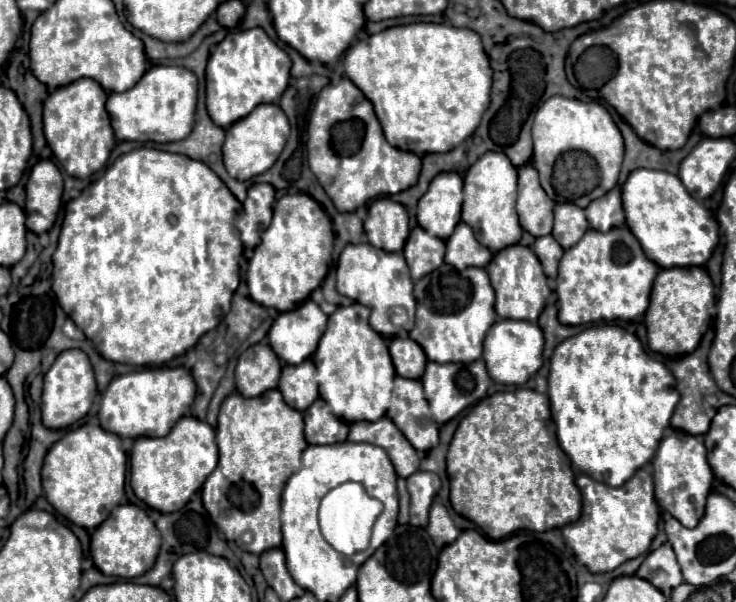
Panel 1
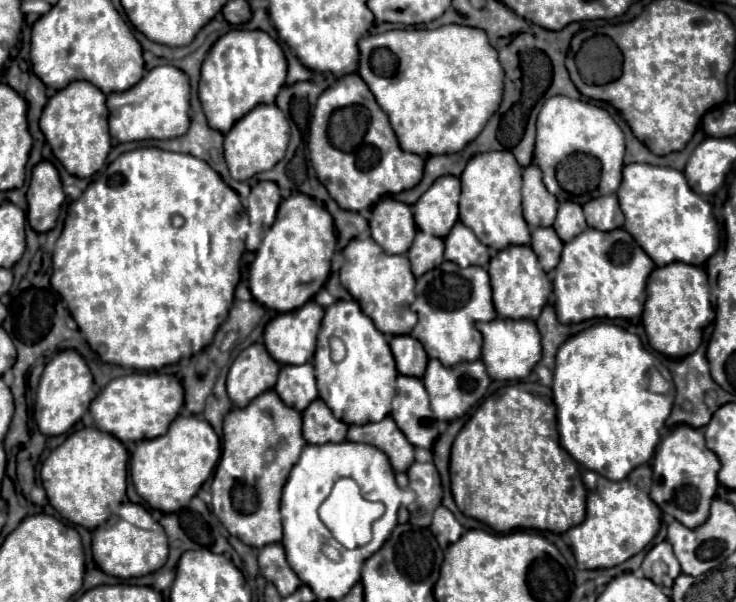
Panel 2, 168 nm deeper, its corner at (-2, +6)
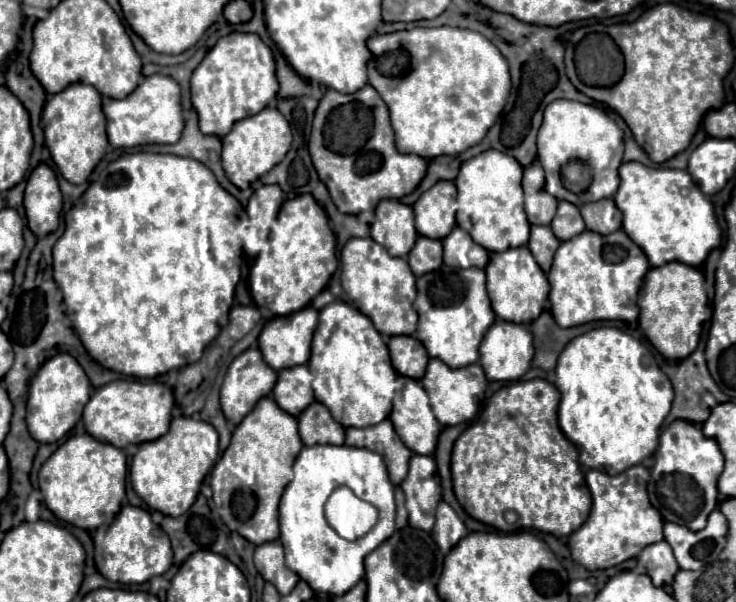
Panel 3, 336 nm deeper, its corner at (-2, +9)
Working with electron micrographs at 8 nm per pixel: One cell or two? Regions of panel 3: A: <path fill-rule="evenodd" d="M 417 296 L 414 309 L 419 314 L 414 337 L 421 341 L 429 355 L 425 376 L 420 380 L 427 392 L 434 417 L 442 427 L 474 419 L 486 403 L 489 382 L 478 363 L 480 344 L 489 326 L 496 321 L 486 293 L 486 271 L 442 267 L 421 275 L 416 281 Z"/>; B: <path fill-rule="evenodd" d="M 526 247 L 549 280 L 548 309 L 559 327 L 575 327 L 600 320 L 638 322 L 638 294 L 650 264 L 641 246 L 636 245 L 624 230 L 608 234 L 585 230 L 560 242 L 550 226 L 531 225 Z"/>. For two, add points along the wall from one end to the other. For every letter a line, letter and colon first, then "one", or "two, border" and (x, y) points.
A: two, border (429, 358), (439, 357), (451, 368), (457, 368), (474, 361), (477, 362)
B: two, border (560, 242), (554, 252), (547, 274)

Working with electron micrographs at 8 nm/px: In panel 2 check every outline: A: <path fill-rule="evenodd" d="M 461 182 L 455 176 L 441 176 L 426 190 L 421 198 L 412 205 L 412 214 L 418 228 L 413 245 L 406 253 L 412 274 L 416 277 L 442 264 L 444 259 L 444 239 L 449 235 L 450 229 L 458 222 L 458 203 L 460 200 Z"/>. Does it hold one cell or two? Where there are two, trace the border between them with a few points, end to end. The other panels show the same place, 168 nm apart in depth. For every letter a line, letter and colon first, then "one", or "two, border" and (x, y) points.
A: two, border (418, 230), (424, 230), (443, 239)

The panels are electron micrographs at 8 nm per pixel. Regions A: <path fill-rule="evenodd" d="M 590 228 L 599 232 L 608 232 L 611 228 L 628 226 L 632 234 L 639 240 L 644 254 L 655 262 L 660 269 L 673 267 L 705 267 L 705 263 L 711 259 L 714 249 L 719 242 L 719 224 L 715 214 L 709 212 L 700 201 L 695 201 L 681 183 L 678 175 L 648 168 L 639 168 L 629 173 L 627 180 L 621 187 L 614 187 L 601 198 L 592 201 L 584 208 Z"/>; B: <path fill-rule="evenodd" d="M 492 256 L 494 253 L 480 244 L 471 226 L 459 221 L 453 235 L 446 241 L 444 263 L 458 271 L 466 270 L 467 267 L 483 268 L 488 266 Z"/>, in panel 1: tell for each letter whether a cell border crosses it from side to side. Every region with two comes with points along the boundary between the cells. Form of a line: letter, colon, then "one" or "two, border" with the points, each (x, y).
A: two, border (620, 187), (623, 216), (626, 224)
B: one

